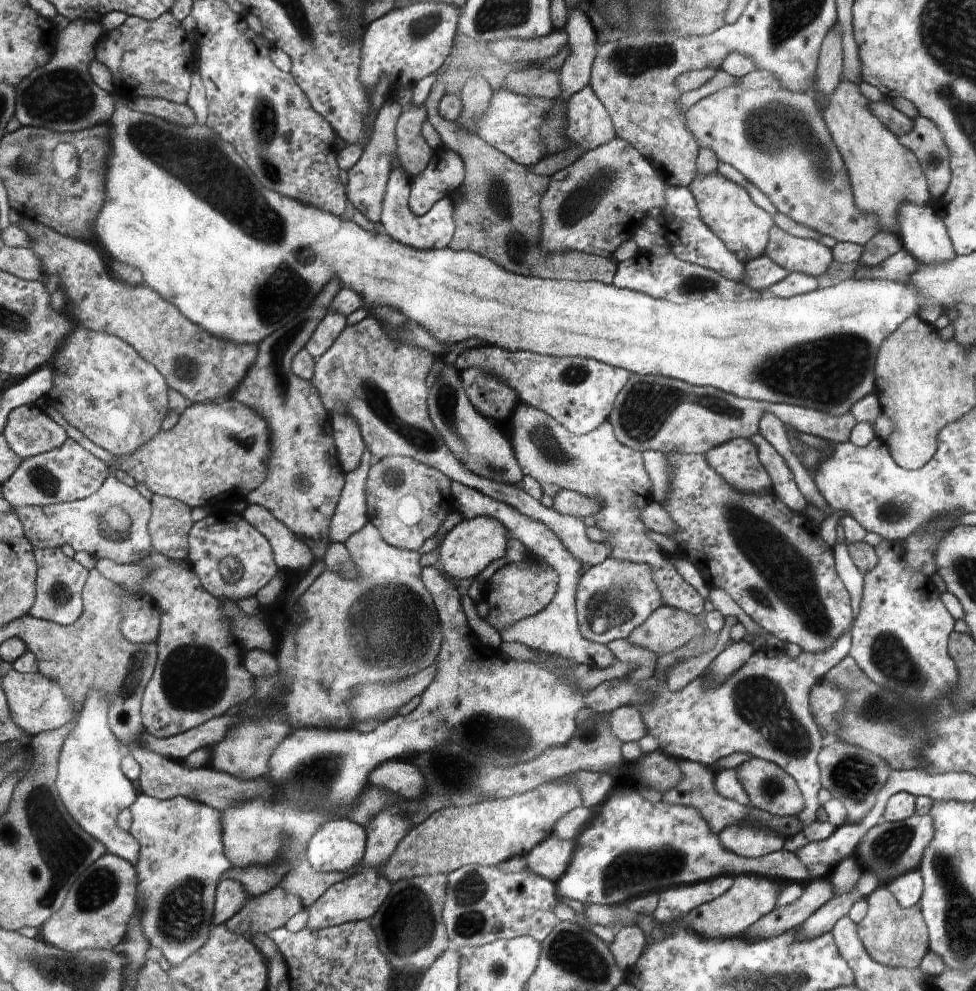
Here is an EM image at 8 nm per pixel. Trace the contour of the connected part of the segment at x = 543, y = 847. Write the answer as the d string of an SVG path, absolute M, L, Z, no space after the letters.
M548 837L525 857L528 860L527 869L549 882L560 881L573 861L577 848L576 839Z

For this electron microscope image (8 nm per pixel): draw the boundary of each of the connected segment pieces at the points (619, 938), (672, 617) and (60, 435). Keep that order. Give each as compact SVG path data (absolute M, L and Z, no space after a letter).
M634 926L624 927L615 934L614 940L610 943L610 954L613 954L614 962L618 965L618 970L625 972L633 967L640 959L646 948L646 936L642 928Z
M660 606L629 635L628 642L644 646L658 655L666 655L699 636L704 636L704 626L694 615L670 606Z
M34 405L14 408L2 436L23 460L59 448L68 438L62 426Z

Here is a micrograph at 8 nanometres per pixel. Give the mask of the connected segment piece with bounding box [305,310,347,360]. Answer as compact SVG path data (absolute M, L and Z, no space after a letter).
M329 312L318 326L317 331L310 338L305 350L310 352L314 359L320 359L336 341L336 338L346 328L347 317L340 312Z

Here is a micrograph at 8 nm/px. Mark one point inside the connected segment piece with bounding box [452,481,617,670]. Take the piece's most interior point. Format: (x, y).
(555, 630)

